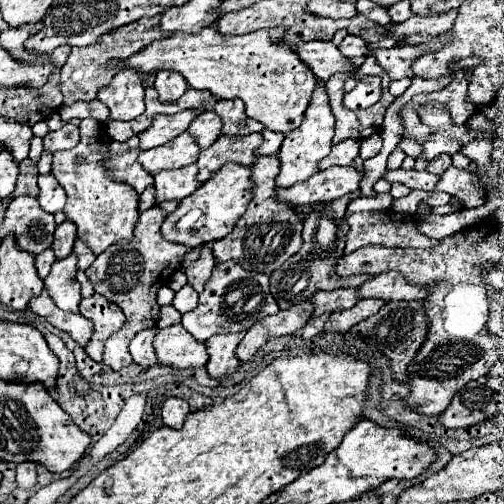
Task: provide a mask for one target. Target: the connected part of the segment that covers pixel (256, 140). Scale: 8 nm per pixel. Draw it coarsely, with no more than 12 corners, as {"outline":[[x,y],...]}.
{"outline":[[260,133],[216,139],[196,161],[204,183],[226,163],[252,165]]}

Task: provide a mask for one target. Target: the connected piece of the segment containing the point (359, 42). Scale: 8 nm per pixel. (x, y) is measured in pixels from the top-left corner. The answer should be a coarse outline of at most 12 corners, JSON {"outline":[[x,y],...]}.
{"outline":[[348,35],[340,45],[340,53],[354,67],[364,63],[366,41]]}

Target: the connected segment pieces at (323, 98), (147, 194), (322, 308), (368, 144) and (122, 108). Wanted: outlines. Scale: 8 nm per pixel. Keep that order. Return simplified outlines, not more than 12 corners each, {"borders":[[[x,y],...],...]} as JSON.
{"borders":[[[318,85],[302,125],[284,137],[276,187],[318,171],[334,115]],[[152,185],[140,195],[138,211],[154,207]],[[354,289],[318,291],[310,297],[314,313],[350,309],[360,297]],[[382,137],[360,141],[360,157],[370,159],[382,149]],[[134,69],[100,89],[110,119],[132,121],[144,113],[144,87]]]}

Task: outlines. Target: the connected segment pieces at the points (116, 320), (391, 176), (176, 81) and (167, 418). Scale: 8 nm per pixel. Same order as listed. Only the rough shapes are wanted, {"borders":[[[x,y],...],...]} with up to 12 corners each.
{"borders":[[[94,293],[80,313],[94,323],[86,353],[102,361],[104,343],[124,325],[118,305]],[[386,169],[382,179],[432,191],[438,175],[416,169]],[[176,71],[156,73],[160,103],[184,95],[188,83]],[[168,397],[162,405],[162,421],[180,429],[188,403],[180,397]]]}

